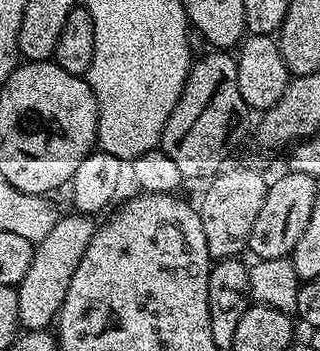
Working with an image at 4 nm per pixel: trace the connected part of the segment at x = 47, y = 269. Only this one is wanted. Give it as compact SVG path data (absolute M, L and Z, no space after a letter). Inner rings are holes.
M70 212L67 218L66 215L59 217L56 228L52 228L52 232L44 236L44 240L36 243L32 268L28 268L24 280L16 288L20 300L20 326L23 331L45 330L57 319L58 309L64 304L64 296L68 296L68 284L72 284L72 272L76 272L76 264L80 264L95 229L93 217Z

